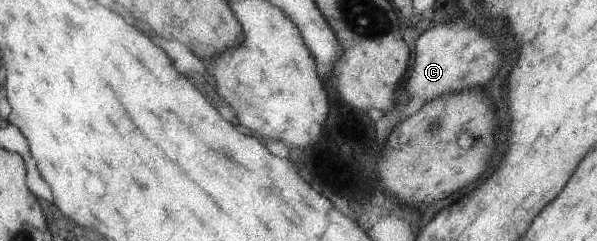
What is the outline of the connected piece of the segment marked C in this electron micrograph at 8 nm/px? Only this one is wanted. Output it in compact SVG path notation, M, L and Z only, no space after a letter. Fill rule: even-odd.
M457 18L449 26L433 26L431 30L418 36L414 44L413 68L404 84L404 92L409 101L412 98L420 98L426 103L447 93L483 88L501 60L501 54L493 50L493 42L465 24L462 18Z

